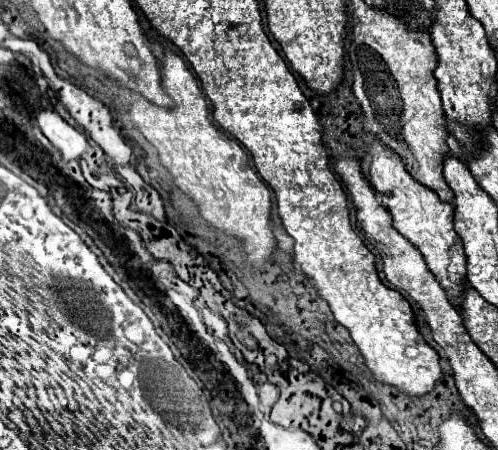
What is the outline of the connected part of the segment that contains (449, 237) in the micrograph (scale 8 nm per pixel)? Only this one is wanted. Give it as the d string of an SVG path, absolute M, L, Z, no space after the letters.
M371 138L371 142L367 142L367 152L371 154L371 166L367 174L369 182L379 192L383 206L391 212L393 226L397 228L399 234L403 234L421 250L429 270L445 288L447 298L455 308L459 308L465 282L465 252L463 242L453 232L453 206L449 202L443 202L431 188L425 188L421 182L413 180L401 156L385 148L385 144L381 144L379 140Z

